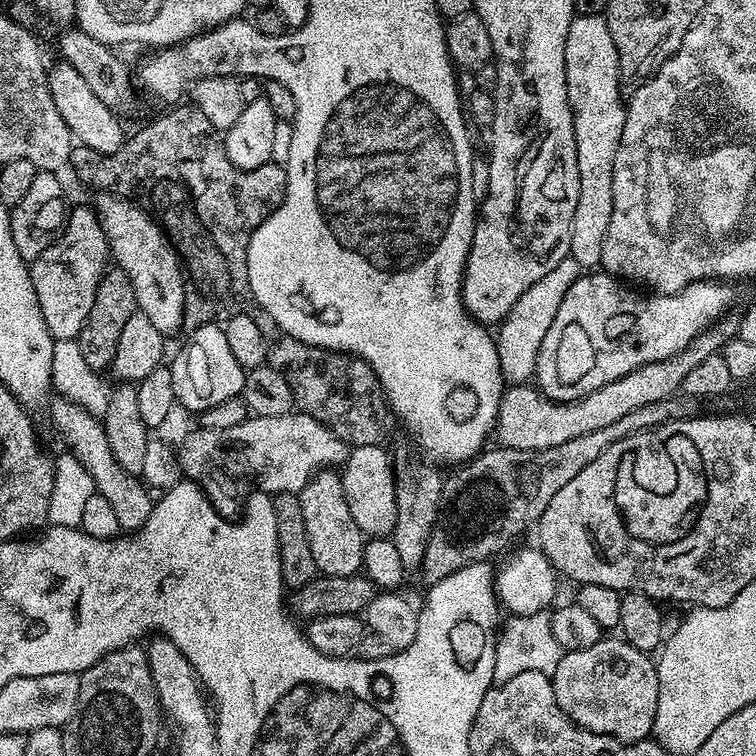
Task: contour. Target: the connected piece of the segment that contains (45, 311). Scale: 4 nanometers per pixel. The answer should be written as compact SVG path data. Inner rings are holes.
M73 207L54 247L42 250L39 258L30 264L32 285L42 318L55 339L75 340L79 337L86 314L90 314L90 306L94 306L98 282L109 267L108 238L95 207Z

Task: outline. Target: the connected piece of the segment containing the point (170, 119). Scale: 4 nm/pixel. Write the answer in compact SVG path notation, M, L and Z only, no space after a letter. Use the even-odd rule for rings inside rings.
M191 110L191 112L168 112L165 116L160 116L157 120L152 120L149 122L145 128L140 128L136 133L129 135L127 139L125 139L121 148L118 150L114 150L113 153L99 153L98 150L91 149L90 146L86 146L84 144L77 143L75 147L73 147L72 153L70 154L70 158L68 159L68 163L70 165L71 171L76 171L76 176L81 180L84 184L89 184L92 187L92 190L96 192L112 192L116 196L127 196L137 202L143 201L145 199L146 194L140 190L140 176L159 176L159 179L156 179L152 182L152 190L150 193L151 199L154 198L156 200L160 200L160 211L158 212L158 220L159 223L165 222L168 220L168 224L163 227L165 233L172 228L172 230L167 233L167 237L172 242L173 248L179 246L182 240L186 240L186 238L190 238L188 234L190 234L190 224L212 224L212 234L216 234L216 236L226 236L226 246L228 246L228 258L230 256L238 256L238 262L240 262L240 268L238 268L238 264L236 264L236 270L238 270L238 274L236 274L236 278L242 278L242 286L248 286L248 239L252 237L253 232L256 231L256 227L264 221L264 219L270 214L274 214L274 210L278 210L278 206L283 202L284 195L286 194L286 170L279 163L276 165L276 162L269 162L267 164L263 164L262 166L258 166L252 170L244 170L239 168L238 166L234 166L234 162L230 162L230 158L226 154L226 150L224 149L221 137L217 135L214 131L212 124L209 118L206 118L205 114L202 114L200 111ZM228 238L236 238L236 246L232 246L230 242L228 242Z

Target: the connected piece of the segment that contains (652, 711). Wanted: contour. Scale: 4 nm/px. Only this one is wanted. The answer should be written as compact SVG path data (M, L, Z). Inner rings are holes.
M601 638L586 649L565 651L550 675L554 686L554 698L560 709L578 725L594 734L609 736L624 744L636 744L653 735L652 727L656 717L656 697L658 696L657 661L649 653L638 650L627 640L607 640Z

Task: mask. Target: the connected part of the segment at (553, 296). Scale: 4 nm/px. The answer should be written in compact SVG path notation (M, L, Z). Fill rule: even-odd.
M572 257L563 259L548 274L530 286L508 312L502 324L504 332L497 333L496 341L500 358L507 359L501 363L501 368L509 383L525 383L535 373L534 361L541 348L542 338L545 337L546 330L550 328L550 323L553 322L566 291L581 274L580 264ZM508 358L512 362L508 362Z

